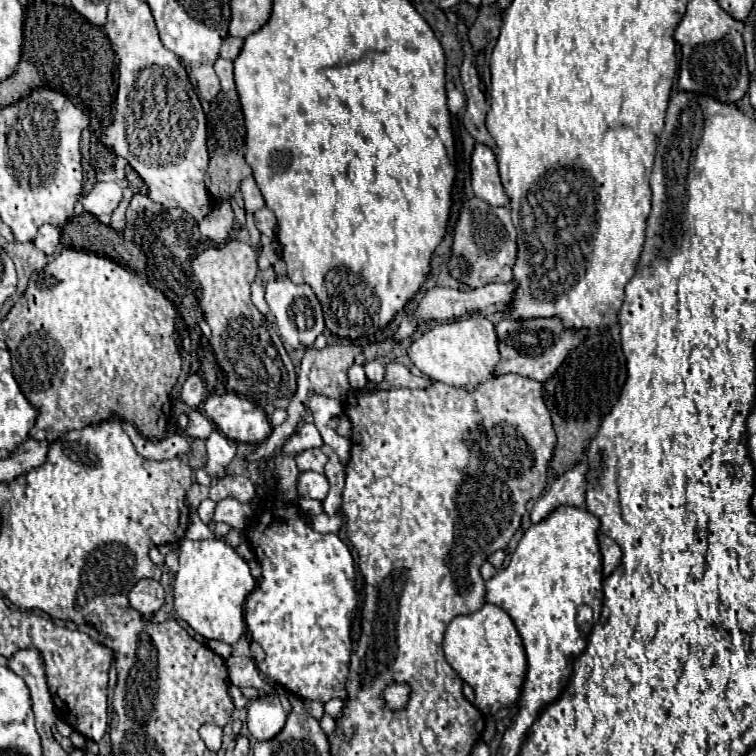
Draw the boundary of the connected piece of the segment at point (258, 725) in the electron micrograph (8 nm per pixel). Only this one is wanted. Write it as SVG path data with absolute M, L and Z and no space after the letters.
M277 695L257 697L247 709L247 727L257 741L273 739L285 725L287 713Z

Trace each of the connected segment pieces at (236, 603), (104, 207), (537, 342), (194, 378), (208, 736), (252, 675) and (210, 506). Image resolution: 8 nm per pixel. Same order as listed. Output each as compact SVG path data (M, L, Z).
M183 537L179 541L179 571L173 585L175 611L205 639L219 639L229 645L237 643L245 631L243 605L253 589L255 579L231 545L217 539L195 541Z
M97 183L91 193L81 195L79 203L83 209L91 215L103 215L113 213L121 201L121 187L117 183Z
M503 319L495 325L495 333L499 339L499 363L493 371L495 377L517 373L535 381L547 381L557 367L565 361L569 351L577 347L577 343L585 337L585 331L569 331L563 329L559 319L529 319L529 321L515 321Z
M189 375L181 389L181 401L189 407L199 407L207 397L207 389L199 375Z
M205 723L199 729L199 735L201 735L203 743L207 745L207 749L211 749L211 751L221 749L221 727L217 727L215 723Z
M231 655L225 663L227 663L229 679L231 679L233 685L237 685L237 687L257 687L261 691L269 691L271 689L265 681L259 679L251 657L233 657Z
M205 499L205 501L199 505L197 515L201 517L203 523L211 523L211 515L213 515L213 511L215 511L215 503L213 503L211 499Z

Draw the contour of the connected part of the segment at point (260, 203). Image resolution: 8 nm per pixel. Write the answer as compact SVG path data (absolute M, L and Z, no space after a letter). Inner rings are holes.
M253 177L243 179L241 193L243 193L243 199L245 199L245 211L255 213L257 209L265 207L265 199L263 199L263 195L261 195L261 191L259 191L259 187L257 187Z

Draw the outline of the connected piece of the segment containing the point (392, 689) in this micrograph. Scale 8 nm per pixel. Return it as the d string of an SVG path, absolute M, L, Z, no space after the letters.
M391 683L385 691L383 691L383 699L387 701L387 705L391 709L403 709L409 697L409 685L399 685L399 683Z

